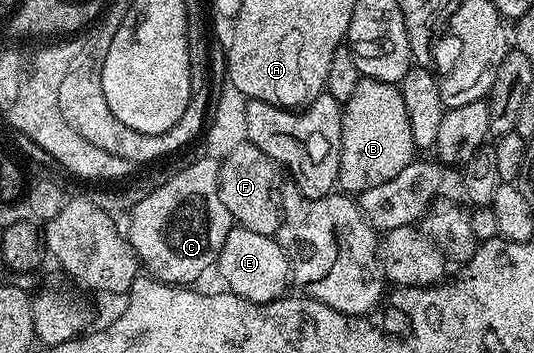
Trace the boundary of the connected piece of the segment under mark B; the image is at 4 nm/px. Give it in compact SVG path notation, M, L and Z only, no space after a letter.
M361 77L358 88L354 88L354 96L342 106L339 189L349 196L359 196L366 188L378 188L378 184L394 180L417 154L414 136L410 136L406 100L402 100L399 85Z

